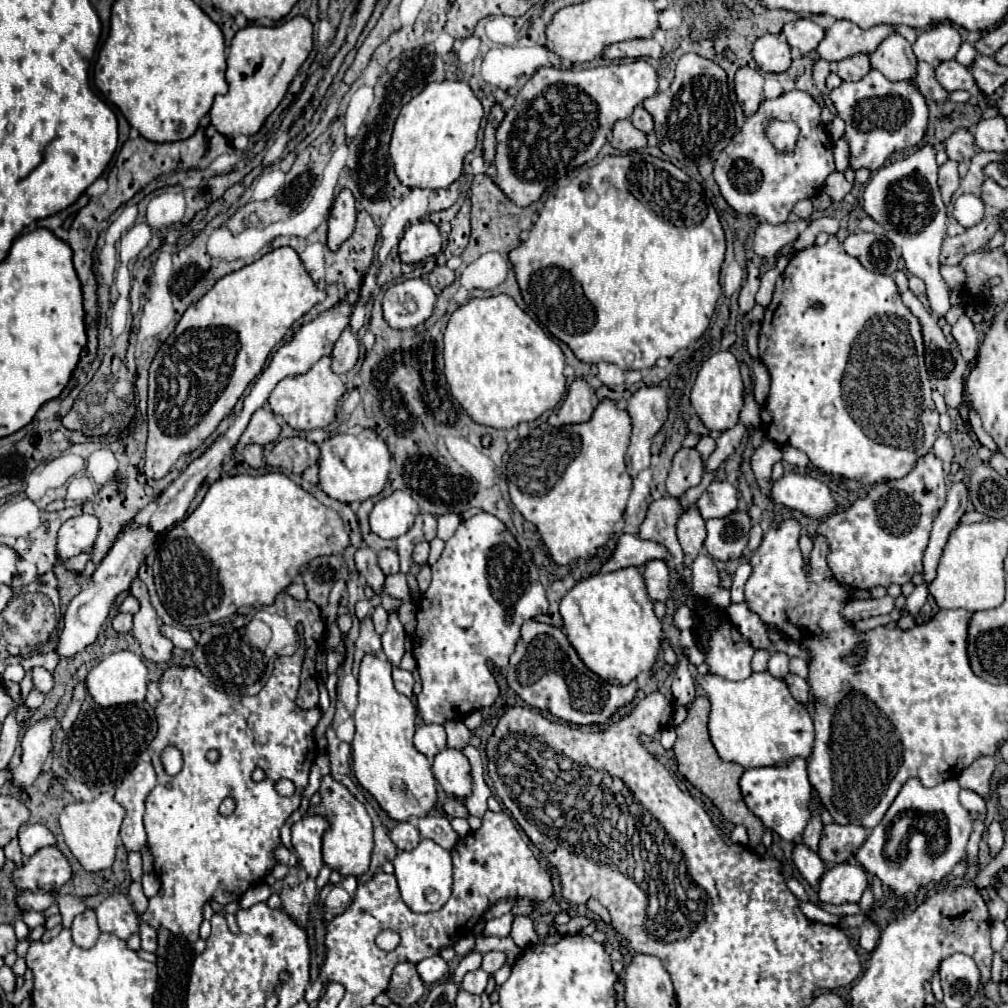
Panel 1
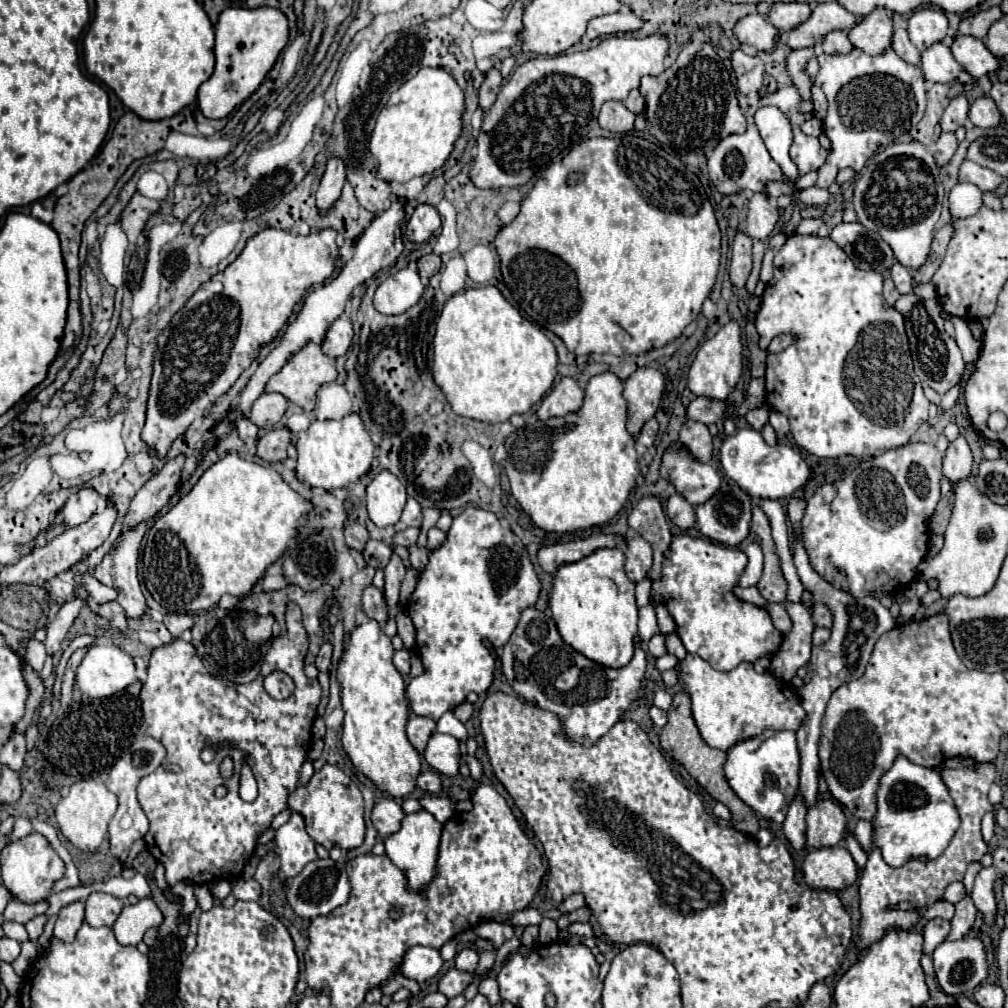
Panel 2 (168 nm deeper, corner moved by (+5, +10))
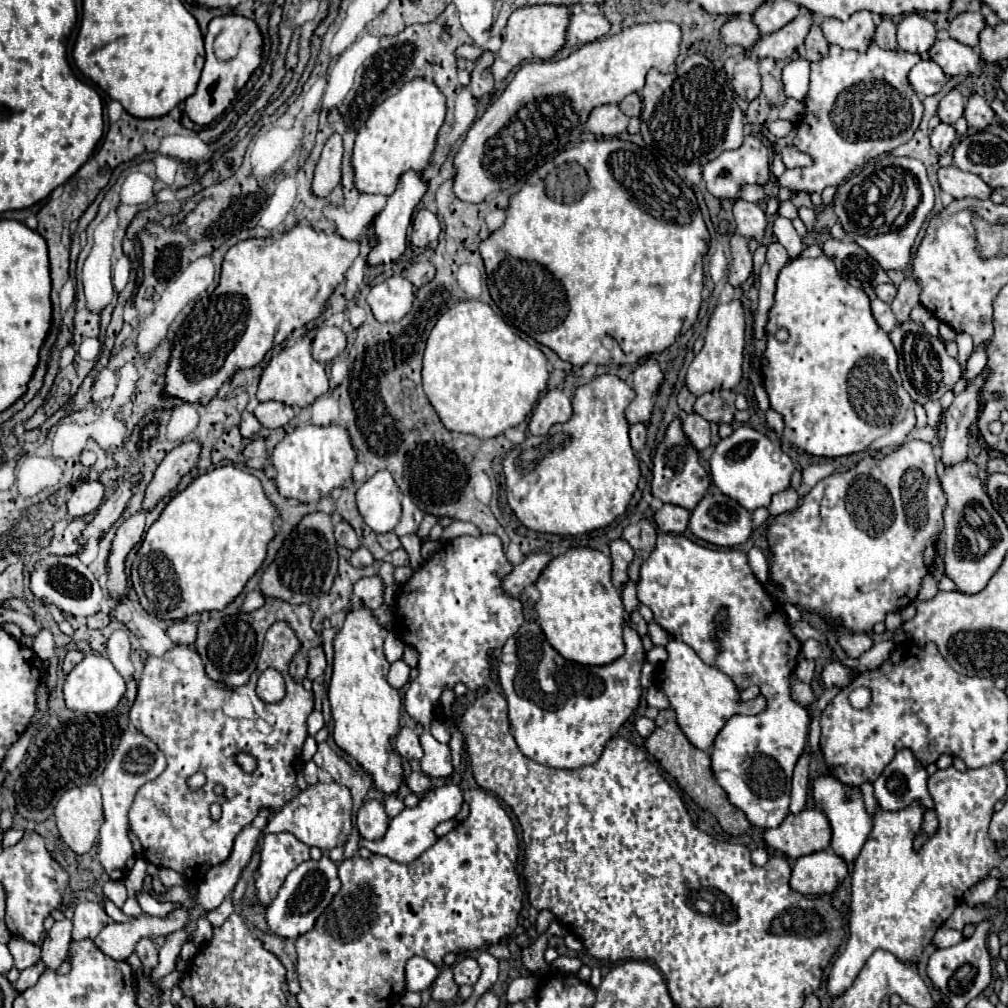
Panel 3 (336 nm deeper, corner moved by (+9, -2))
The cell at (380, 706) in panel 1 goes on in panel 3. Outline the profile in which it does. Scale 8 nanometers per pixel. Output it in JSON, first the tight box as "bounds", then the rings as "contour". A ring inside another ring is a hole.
{"bounds":[328,603,404,795],"contour":[[[356,603],[356,609],[352,609],[346,615],[346,621],[342,629],[336,633],[334,639],[334,673],[330,679],[328,687],[328,699],[332,707],[332,719],[334,719],[334,741],[336,745],[348,753],[364,773],[368,773],[374,781],[374,787],[386,795],[396,795],[396,791],[404,785],[404,767],[402,767],[402,757],[394,749],[394,739],[400,729],[400,709],[402,709],[402,699],[398,689],[394,689],[388,683],[388,669],[390,663],[386,661],[384,655],[384,631],[374,619],[372,611],[366,609],[362,603]]]}

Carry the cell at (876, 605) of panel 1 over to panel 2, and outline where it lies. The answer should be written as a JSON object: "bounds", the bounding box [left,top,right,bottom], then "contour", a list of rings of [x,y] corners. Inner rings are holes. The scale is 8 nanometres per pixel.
{"bounds":[812,605,832,627],"contour":[[[814,605],[814,613],[812,613],[814,625],[816,627],[832,627],[832,613],[830,609],[826,609],[826,605]]]}

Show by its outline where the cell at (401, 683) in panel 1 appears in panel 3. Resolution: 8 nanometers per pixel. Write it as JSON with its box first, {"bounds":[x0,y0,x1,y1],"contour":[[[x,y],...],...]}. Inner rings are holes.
{"bounds":[388,659,410,689],"contour":[[[400,659],[400,661],[394,661],[392,667],[390,667],[390,673],[388,673],[388,683],[396,689],[404,687],[408,683],[408,675],[410,675],[410,667]]]}

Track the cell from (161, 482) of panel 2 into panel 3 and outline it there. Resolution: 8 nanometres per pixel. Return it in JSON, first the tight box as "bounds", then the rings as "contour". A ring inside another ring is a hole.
{"bounds":[142,441,200,511],"contour":[[[186,441],[164,457],[164,461],[158,465],[152,481],[146,487],[142,511],[152,511],[162,501],[162,497],[170,495],[180,485],[182,477],[196,465],[198,453],[200,445],[196,441]]]}

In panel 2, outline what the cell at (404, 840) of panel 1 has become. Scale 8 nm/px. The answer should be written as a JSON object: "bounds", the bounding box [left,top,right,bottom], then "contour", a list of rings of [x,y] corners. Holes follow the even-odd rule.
{"bounds":[372,797,404,837],"contour":[[[384,797],[380,799],[372,809],[372,825],[382,837],[388,837],[390,833],[398,831],[398,825],[404,817],[404,811],[396,799]]]}

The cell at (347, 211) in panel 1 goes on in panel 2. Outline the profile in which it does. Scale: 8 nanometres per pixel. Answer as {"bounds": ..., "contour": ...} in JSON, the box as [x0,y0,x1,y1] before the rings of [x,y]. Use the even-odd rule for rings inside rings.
{"bounds":[316,157,346,213],"contour":[[[328,157],[326,161],[326,169],[324,175],[320,179],[320,187],[316,193],[316,201],[318,201],[318,209],[322,213],[326,213],[326,209],[330,209],[330,205],[336,203],[336,199],[342,193],[342,187],[346,183],[346,171],[344,171],[344,161],[340,157]]]}

